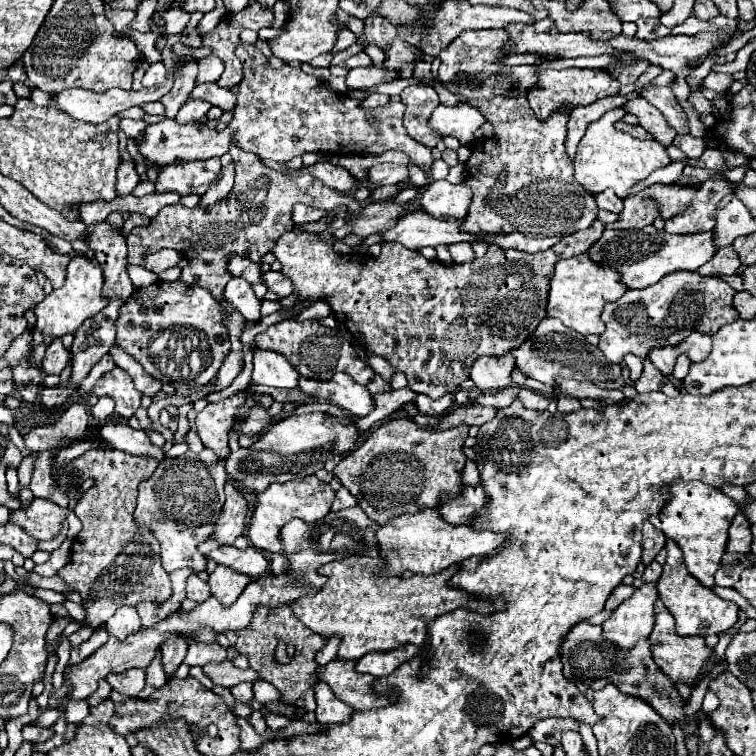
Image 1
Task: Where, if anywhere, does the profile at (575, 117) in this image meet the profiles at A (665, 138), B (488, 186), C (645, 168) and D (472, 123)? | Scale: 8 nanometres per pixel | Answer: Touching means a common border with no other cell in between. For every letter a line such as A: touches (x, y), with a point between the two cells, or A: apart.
A: touches (631, 99)
B: touches (566, 136)
C: touches (582, 137)
D: apart

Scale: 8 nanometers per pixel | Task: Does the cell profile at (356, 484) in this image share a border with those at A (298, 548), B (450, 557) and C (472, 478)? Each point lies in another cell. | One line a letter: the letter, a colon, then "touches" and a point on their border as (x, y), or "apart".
A: touches (367, 515)
B: touches (407, 513)
C: touches (461, 473)

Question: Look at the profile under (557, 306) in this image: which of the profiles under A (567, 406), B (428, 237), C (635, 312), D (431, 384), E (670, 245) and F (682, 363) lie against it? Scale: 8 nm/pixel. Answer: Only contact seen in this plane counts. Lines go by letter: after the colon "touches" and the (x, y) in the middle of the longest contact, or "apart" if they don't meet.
A: apart
B: apart
C: touches (603, 311)
D: touches (552, 276)
E: touches (608, 266)
F: apart

